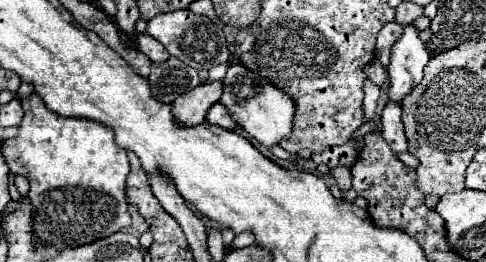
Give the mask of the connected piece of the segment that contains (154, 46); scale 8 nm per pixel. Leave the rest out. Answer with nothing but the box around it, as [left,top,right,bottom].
[139,35,171,63]

